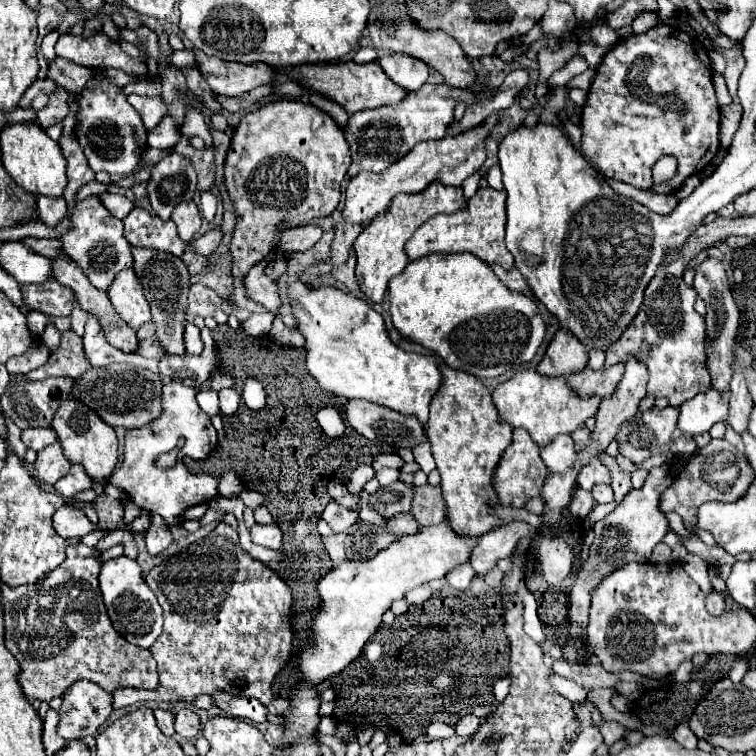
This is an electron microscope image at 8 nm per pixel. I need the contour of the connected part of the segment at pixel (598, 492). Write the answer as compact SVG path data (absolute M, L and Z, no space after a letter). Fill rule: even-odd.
M595 485L591 493L593 493L593 497L595 497L597 503L613 503L615 501L611 485Z

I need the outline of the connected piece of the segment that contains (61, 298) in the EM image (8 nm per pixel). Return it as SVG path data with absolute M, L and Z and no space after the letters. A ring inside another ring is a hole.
M49 277L43 285L23 285L23 301L35 311L51 317L69 317L75 303L75 293L61 285L55 277Z

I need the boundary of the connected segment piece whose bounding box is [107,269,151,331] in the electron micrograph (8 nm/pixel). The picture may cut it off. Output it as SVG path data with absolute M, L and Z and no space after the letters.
M131 269L121 271L113 285L107 291L109 301L113 303L115 313L119 313L119 317L133 327L135 331L145 323L151 321L151 313L149 313L149 303L141 291L141 285L135 277L135 273Z

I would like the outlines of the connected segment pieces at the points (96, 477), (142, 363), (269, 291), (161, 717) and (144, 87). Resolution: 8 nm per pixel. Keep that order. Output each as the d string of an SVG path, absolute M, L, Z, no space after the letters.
M69 397L67 401L63 401L59 411L55 413L53 429L57 431L65 457L71 463L81 463L93 481L101 481L113 473L115 463L117 463L115 429L111 425L99 421L99 417L93 409L87 409L87 405L83 405L81 401L71 401L71 397Z
M89 313L87 325L85 325L85 335L83 335L83 343L85 343L85 353L87 359L91 361L93 367L105 367L114 363L128 364L133 369L149 369L153 373L157 373L164 384L169 384L173 379L161 375L158 367L158 361L147 359L139 354L125 353L111 347L105 337L103 337L103 327L99 325L99 319Z
M275 247L265 259L261 259L245 277L243 277L243 287L245 293L251 301L255 301L257 305L265 307L267 311L273 311L279 315L279 295L277 295L277 287L275 281L271 281L263 271L269 265L269 261L275 261L283 257L283 251L279 247Z
M157 709L157 711L155 711L155 717L157 717L157 727L159 727L165 735L175 735L175 729L173 729L175 715L173 715L171 711Z
M155 81L129 83L121 90L126 96L135 93L141 96L155 97L161 95L162 84Z

